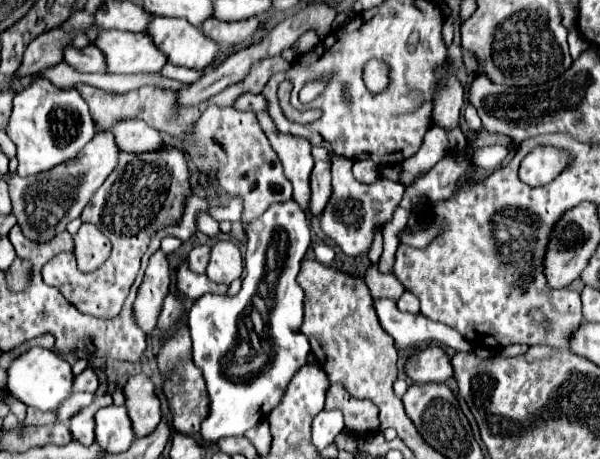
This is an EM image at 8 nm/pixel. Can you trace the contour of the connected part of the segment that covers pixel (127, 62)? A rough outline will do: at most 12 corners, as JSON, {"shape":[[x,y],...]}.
{"shape":[[101,31],[109,73],[159,73],[167,55],[147,33]]}

